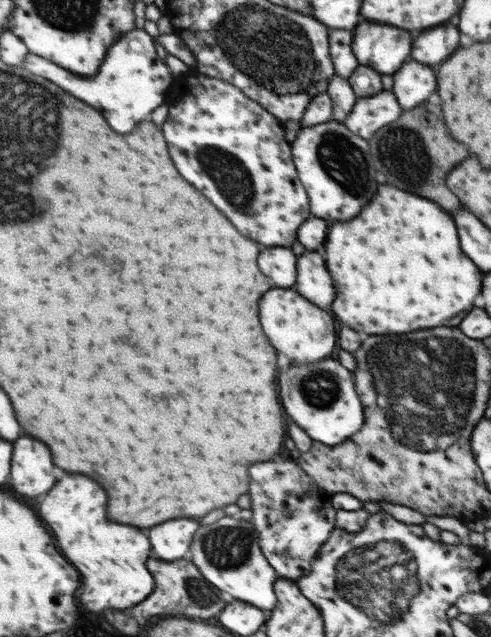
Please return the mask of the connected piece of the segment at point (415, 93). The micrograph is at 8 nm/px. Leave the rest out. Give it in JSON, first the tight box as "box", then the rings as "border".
{"box":[392,59,437,113],"border":[[[415,59],[410,63],[402,64],[392,76],[394,77],[392,91],[398,97],[405,113],[417,108],[421,102],[425,102],[431,96],[431,92],[437,90],[437,78],[431,66],[425,66]]]}

